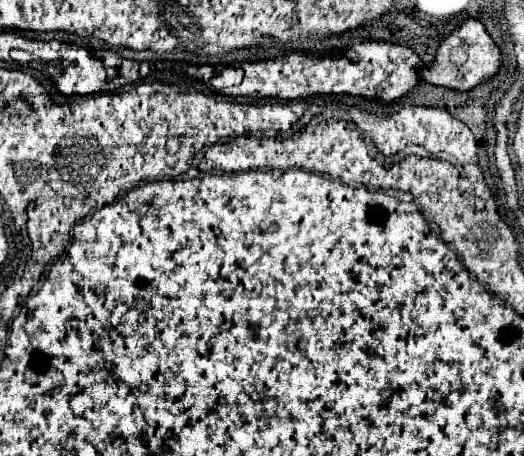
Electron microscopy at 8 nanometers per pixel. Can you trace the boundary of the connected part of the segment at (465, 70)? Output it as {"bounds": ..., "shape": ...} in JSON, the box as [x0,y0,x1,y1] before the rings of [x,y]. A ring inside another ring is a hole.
{"bounds":[420,19,502,91],"shape":[[[466,19],[460,29],[456,29],[452,35],[448,35],[442,41],[442,45],[440,45],[440,49],[436,53],[436,61],[430,67],[426,67],[424,71],[420,71],[420,73],[424,75],[424,81],[430,83],[430,85],[444,87],[444,89],[452,89],[452,91],[470,91],[476,85],[492,79],[500,71],[500,67],[502,67],[500,49],[494,45],[494,41],[486,33],[484,25],[480,21]],[[458,47],[462,47],[468,53],[468,59],[462,65],[456,65],[452,61],[452,51],[458,49]]]}

